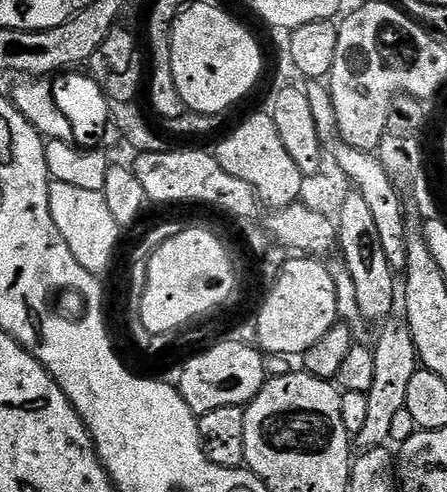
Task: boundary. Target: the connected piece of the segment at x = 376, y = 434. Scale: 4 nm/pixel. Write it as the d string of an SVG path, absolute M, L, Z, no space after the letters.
M392 317L385 323L388 324L381 329L380 336L377 337L376 343L374 342L374 382L372 382L368 390L370 406L367 420L363 425L362 433L358 433L354 437L355 446L359 448L361 452L372 450L375 447L383 447L389 442L390 428L392 422L394 422L394 416L405 411L406 389L410 385L410 377L414 377L414 373L418 369L418 360L416 358L416 350L414 349L414 337L408 328L407 319L403 317Z

